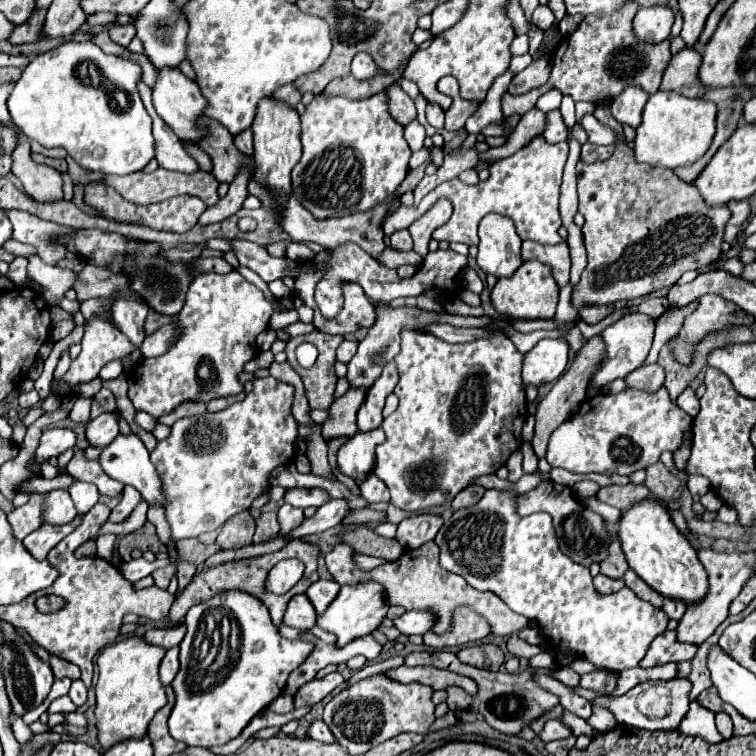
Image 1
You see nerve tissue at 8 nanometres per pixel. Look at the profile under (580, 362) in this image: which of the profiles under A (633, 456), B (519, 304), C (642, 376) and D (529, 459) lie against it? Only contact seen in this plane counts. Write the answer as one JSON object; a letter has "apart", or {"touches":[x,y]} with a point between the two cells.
{"A":{"touches":[561,424]},"B":"apart","C":"apart","D":{"touches":[534,451]}}

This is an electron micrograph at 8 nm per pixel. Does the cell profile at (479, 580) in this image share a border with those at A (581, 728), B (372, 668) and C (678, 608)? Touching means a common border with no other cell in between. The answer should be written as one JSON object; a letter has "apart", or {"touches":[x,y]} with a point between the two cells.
{"A":"apart","B":"apart","C":{"touches":[665,613]}}

